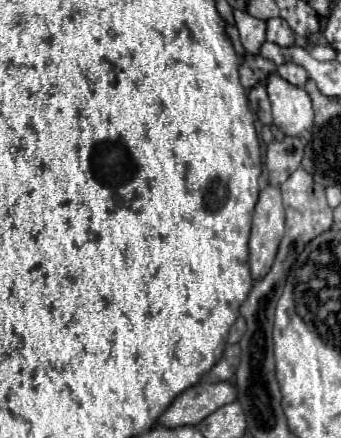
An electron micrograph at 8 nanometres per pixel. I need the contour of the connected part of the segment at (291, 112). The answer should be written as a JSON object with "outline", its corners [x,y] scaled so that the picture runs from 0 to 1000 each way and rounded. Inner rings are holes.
{"outline":[[[815,167],[786,171],[780,180],[786,221],[798,235],[804,285],[833,308],[886,313],[897,295],[915,290],[921,253],[903,212],[886,199],[868,199],[827,180]]]}

